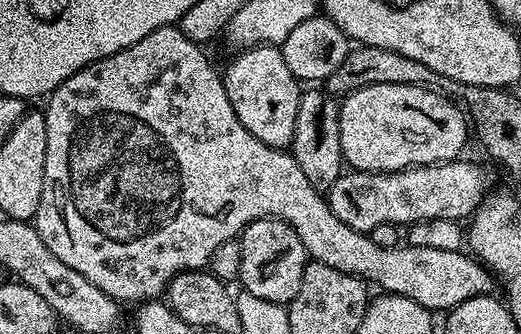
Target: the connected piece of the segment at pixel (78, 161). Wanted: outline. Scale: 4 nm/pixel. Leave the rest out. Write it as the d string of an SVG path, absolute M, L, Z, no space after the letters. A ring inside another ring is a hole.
M167 25L158 31L150 31L150 35L146 35L146 39L138 39L138 43L134 43L106 59L96 61L85 69L78 70L74 75L70 75L70 79L63 81L47 98L48 109L43 110L46 119L46 167L44 168L42 203L36 212L34 224L42 243L46 243L46 247L50 247L50 251L54 251L54 255L58 255L58 259L62 259L62 263L66 263L66 267L74 267L74 271L78 271L78 275L86 275L86 279L90 279L90 283L94 283L94 287L106 291L106 295L110 295L116 301L143 303L159 298L167 290L168 284L179 273L185 273L188 270L203 270L211 262L214 251L218 251L218 247L222 247L222 243L239 238L250 223L254 223L258 219L273 217L279 221L285 221L290 227L294 227L298 239L302 239L304 252L311 260L326 263L326 267L334 267L343 273L361 277L369 286L375 287L377 285L380 291L385 294L414 299L414 303L418 303L430 311L437 311L436 309L451 311L470 299L493 292L494 274L492 270L467 252L460 249L446 251L429 245L410 245L407 243L401 243L396 249L387 249L386 247L378 247L378 243L374 243L369 234L354 231L354 227L346 227L346 223L342 223L342 219L338 219L338 215L334 215L330 211L325 194L314 188L310 179L306 179L306 175L302 175L302 167L298 167L291 152L275 149L262 143L262 139L250 135L250 131L246 131L246 127L242 127L242 123L238 119L238 115L234 115L234 107L226 95L221 70L219 68L216 70L212 66L211 59L200 49L203 48L197 42L189 39L176 25Z

